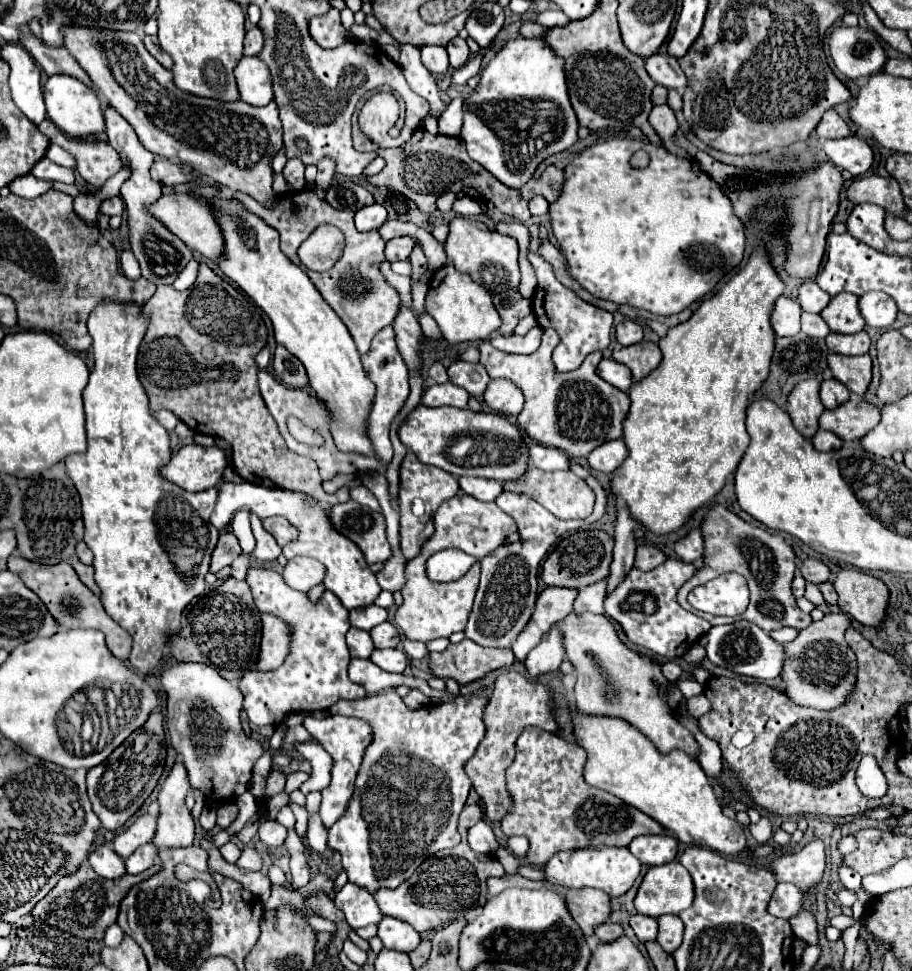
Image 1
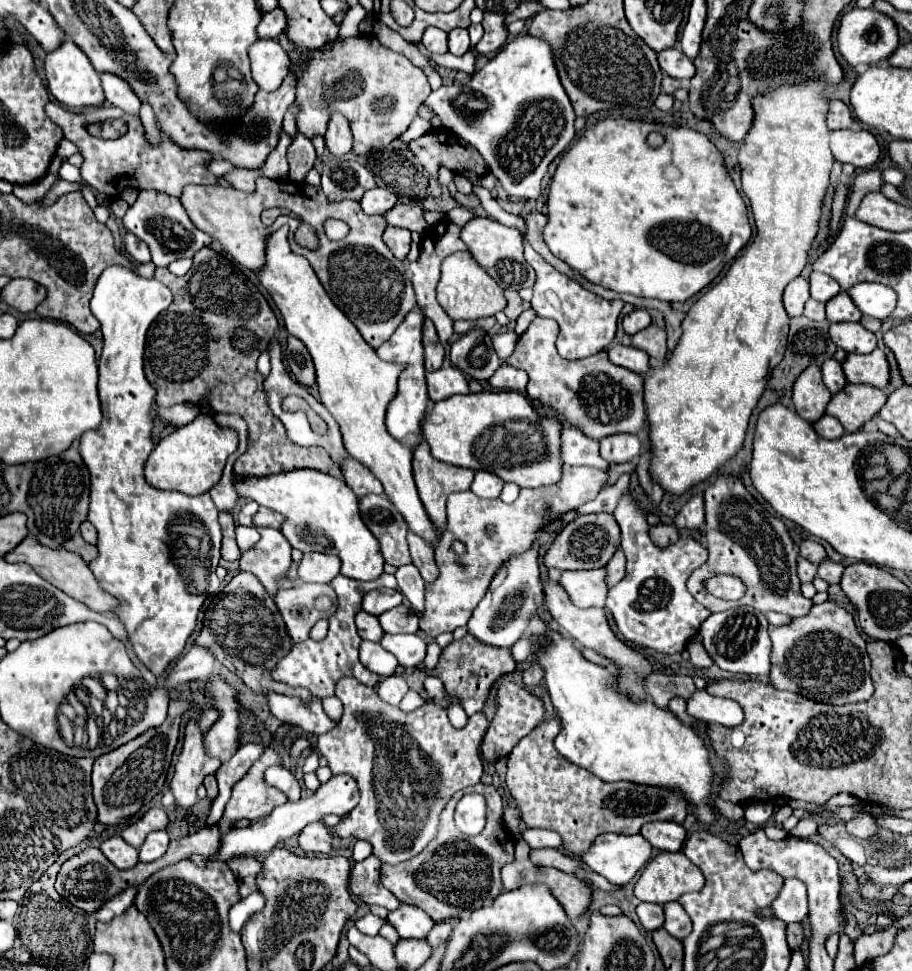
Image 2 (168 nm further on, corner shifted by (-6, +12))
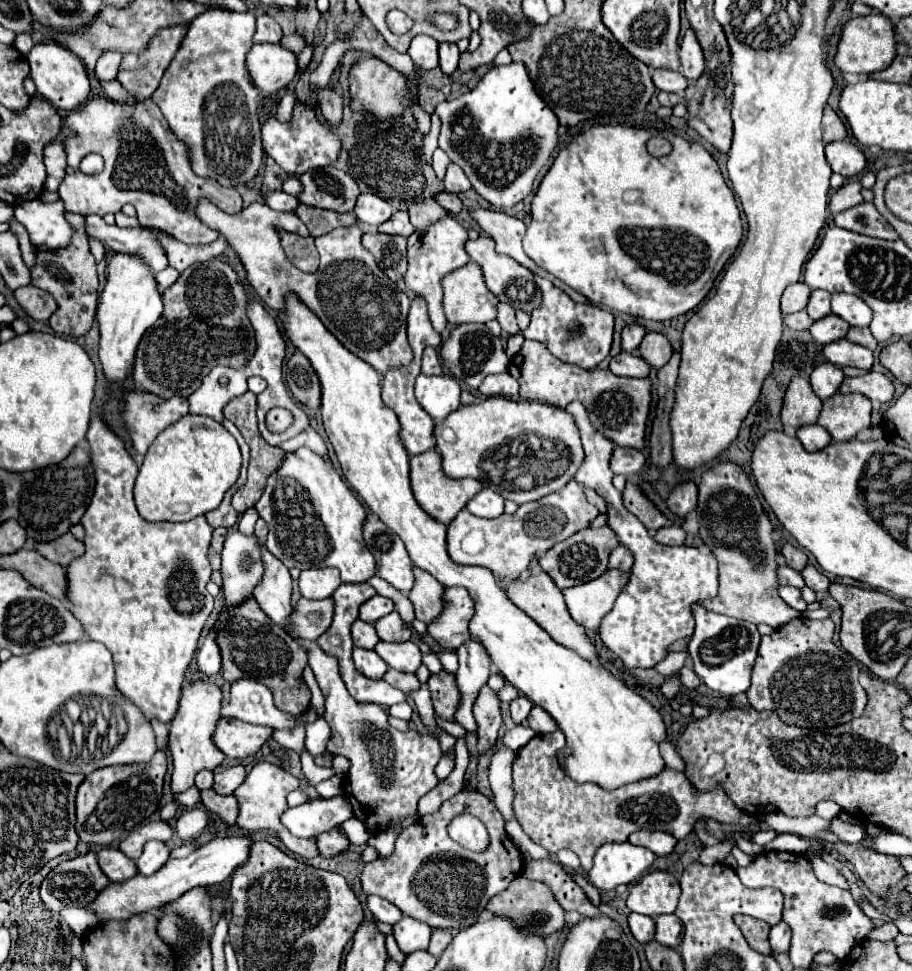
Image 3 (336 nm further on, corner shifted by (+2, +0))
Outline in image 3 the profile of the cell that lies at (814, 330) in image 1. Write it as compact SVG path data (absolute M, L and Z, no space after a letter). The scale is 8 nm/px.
M802 310L802 312L796 312L796 314L786 316L784 322L786 322L786 326L792 328L792 330L808 330L808 328L812 326L814 320L808 316L806 310Z

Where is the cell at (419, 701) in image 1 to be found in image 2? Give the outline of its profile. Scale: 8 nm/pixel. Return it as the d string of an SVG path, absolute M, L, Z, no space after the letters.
M410 690L410 692L402 698L402 702L398 704L398 708L404 710L404 712L412 712L412 710L418 710L422 704L424 704L424 700L420 698L420 694L414 692L414 690Z

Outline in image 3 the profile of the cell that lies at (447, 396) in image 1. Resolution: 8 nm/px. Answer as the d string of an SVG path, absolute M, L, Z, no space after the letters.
M420 374L416 378L416 400L436 422L442 422L460 406L460 384L452 376Z

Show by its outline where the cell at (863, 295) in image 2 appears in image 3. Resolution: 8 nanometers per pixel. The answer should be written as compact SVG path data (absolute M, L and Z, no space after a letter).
M846 292L832 294L832 312L836 316L844 318L850 326L866 328L872 322L870 306L862 298L858 298L854 294L846 294Z

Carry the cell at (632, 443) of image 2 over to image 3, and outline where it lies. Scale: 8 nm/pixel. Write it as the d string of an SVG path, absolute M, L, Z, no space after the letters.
M616 446L612 450L612 458L610 458L610 470L614 474L622 474L626 478L632 478L636 476L642 466L644 466L646 458L640 450L634 450L634 448L622 448L622 446Z

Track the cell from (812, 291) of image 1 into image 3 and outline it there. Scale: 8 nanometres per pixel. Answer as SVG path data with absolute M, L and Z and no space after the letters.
M812 290L806 312L810 314L812 320L820 320L830 314L830 294L824 290Z

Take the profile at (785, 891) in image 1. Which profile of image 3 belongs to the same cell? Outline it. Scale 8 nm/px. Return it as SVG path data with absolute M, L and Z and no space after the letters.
M780 920L778 924L772 926L770 944L772 944L774 952L786 952L788 946L790 946L790 938L792 938L792 930L784 920Z

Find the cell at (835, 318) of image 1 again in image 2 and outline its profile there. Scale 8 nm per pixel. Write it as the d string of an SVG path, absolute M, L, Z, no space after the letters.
M840 292L838 296L826 302L828 322L860 322L860 316L860 310L854 306L846 292Z

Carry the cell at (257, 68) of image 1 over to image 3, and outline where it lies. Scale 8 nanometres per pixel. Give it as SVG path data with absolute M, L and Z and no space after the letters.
M254 44L246 56L246 68L264 96L274 96L296 76L298 62L280 44Z

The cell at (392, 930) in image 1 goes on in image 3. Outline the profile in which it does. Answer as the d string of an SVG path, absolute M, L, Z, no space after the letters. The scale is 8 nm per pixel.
M404 916L400 922L396 922L392 926L392 934L394 934L396 942L398 942L398 948L404 954L412 954L416 950L426 950L428 948L432 928L428 924L424 924L424 922L418 922L414 918Z

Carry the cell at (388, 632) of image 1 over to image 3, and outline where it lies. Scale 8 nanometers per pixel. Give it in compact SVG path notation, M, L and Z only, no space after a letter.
M396 610L392 614L380 618L374 624L374 628L376 628L380 640L384 640L384 642L406 642L412 636L410 626L400 618L400 614Z

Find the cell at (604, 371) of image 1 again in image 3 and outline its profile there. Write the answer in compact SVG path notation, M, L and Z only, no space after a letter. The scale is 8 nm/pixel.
M620 352L610 360L610 372L616 376L628 376L628 378L648 378L650 366L640 356Z

